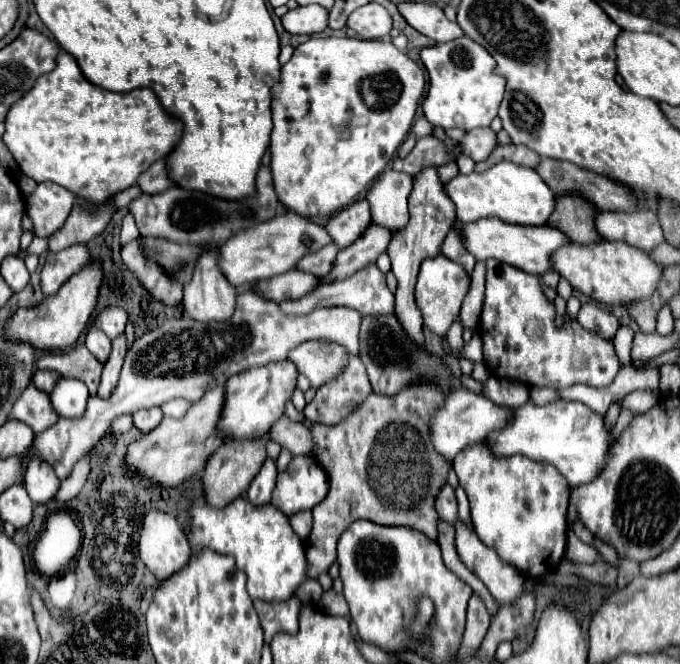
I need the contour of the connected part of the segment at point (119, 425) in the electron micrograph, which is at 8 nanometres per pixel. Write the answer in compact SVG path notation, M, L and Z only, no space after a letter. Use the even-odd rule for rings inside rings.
M123 415L116 418L110 427L110 432L121 435L125 432L129 432L133 428L133 424L131 424L131 415Z

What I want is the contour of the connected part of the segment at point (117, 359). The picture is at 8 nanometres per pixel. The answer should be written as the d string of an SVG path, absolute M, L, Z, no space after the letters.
M123 334L123 336L119 336L119 340L113 340L113 350L111 350L111 356L109 356L105 368L103 368L101 382L97 388L99 398L109 398L113 394L117 380L119 380L123 360L125 360L125 352L127 352L127 344L125 344L125 334Z

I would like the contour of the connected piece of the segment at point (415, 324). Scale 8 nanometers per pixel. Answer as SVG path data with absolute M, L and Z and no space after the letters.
M427 166L419 174L413 176L413 190L409 194L409 222L405 228L393 232L393 238L387 246L387 254L391 260L391 270L397 278L397 292L395 292L395 318L403 326L405 334L411 338L411 342L425 350L425 338L423 338L423 320L419 316L417 304L415 304L415 280L419 274L419 264L427 256L437 256L441 252L441 244L445 236L449 234L453 222L455 222L455 204L445 192L445 184L439 180L437 166Z

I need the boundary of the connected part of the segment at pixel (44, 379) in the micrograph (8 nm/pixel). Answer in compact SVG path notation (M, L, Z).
M37 370L33 376L33 386L49 392L55 386L55 380L59 378L57 372L47 372L47 370Z

